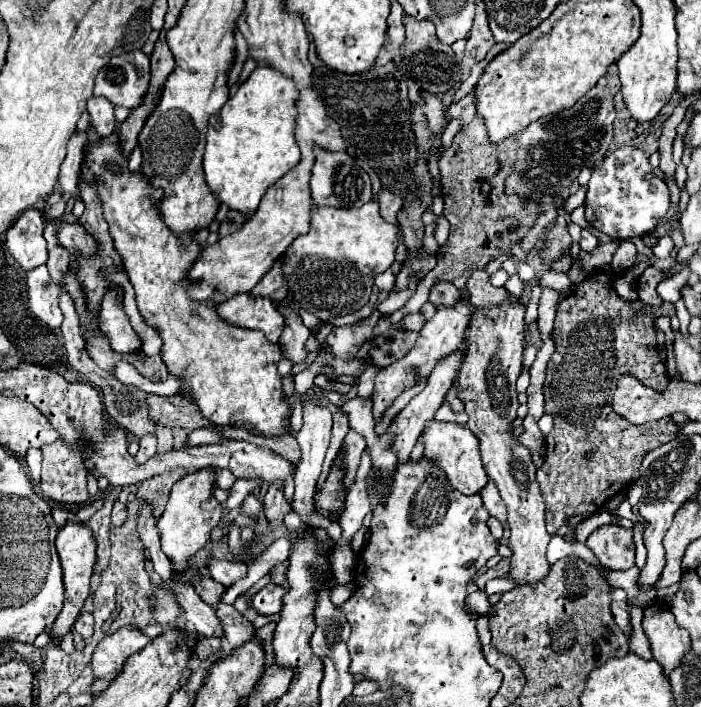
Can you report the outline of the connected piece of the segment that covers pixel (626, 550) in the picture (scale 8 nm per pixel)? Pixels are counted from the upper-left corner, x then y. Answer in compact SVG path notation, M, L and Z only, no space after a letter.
M601 526L589 538L587 546L605 568L629 570L635 564L633 530L623 526Z

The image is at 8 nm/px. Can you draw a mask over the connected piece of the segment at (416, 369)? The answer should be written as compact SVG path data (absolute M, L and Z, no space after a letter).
M463 294L463 300L455 308L439 308L437 314L429 322L425 322L425 326L421 328L415 346L401 360L379 370L379 374L375 378L375 390L373 390L373 396L371 396L375 422L379 422L383 418L383 414L387 412L387 408L395 402L395 398L399 394L403 394L405 390L423 382L423 378L427 378L433 372L433 368L437 366L439 360L453 354L463 344L463 334L465 334L465 328L467 328L467 322L469 322L469 314L471 314L471 310L469 310L467 294Z

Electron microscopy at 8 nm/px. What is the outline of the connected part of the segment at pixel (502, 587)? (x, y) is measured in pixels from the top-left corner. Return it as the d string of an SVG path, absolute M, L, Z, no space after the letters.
M499 578L499 580L489 580L487 582L487 586L485 586L485 594L495 594L495 592L507 592L507 590L511 590L511 588L515 588L511 582L507 582L507 580L503 580L503 578Z

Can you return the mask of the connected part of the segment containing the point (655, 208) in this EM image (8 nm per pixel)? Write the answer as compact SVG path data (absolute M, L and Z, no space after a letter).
M621 146L593 170L587 188L585 216L589 226L611 238L627 240L653 230L659 218L663 218L669 210L669 204L669 188L653 174L653 168L647 162L647 154L639 148Z

